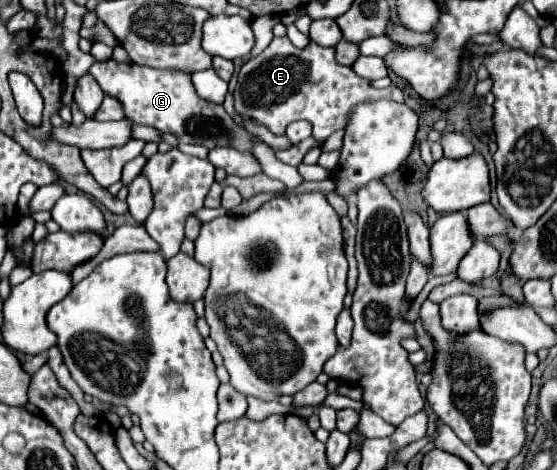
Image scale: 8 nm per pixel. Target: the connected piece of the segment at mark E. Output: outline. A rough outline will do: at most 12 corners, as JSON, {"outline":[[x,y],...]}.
{"outline":[[274,37],[242,65],[238,113],[326,141],[358,103],[404,103],[336,63],[332,47]]}

